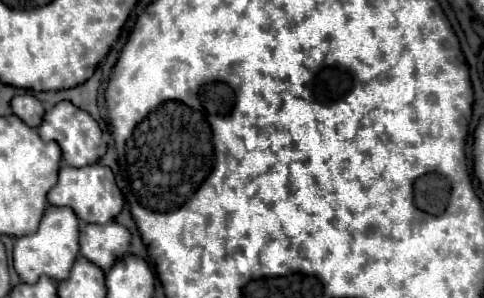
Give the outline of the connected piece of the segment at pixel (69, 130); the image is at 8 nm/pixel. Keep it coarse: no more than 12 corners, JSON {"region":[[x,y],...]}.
{"region":[[70,101],[46,111],[38,133],[70,167],[100,159],[98,123]]}

